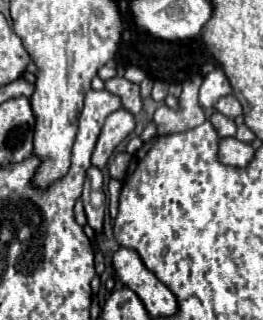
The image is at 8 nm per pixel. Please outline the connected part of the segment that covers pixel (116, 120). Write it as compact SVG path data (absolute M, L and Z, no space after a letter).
M117 110L117 112L109 114L103 128L101 128L95 152L91 156L91 164L97 166L99 170L103 170L109 156L113 154L115 146L121 144L133 132L133 128L135 128L135 118L131 112Z

